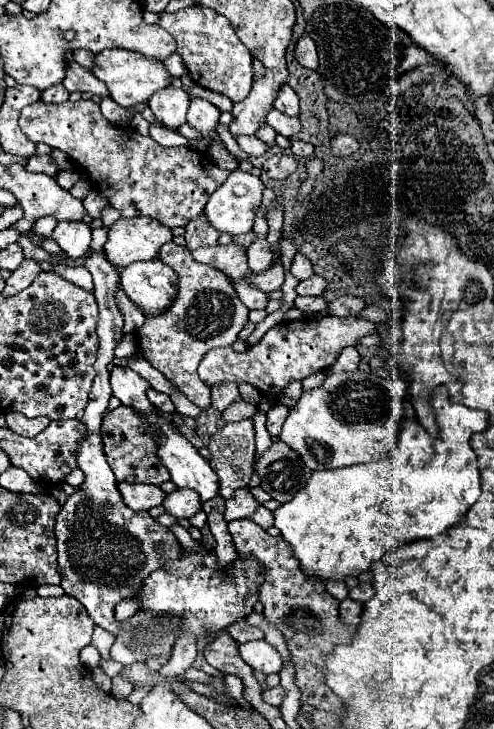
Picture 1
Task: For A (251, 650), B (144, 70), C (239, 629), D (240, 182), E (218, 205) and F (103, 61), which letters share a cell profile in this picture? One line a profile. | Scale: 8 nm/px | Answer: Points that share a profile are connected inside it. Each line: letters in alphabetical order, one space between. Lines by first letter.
A
B F
C
D E

